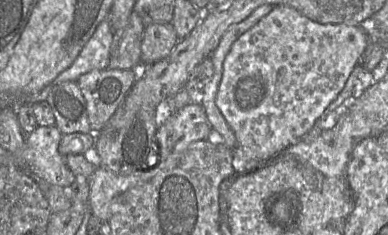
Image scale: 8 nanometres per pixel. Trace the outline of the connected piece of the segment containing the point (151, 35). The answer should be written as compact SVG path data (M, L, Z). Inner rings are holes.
M172 22L145 26L141 41L141 65L151 65L167 57L178 40Z

